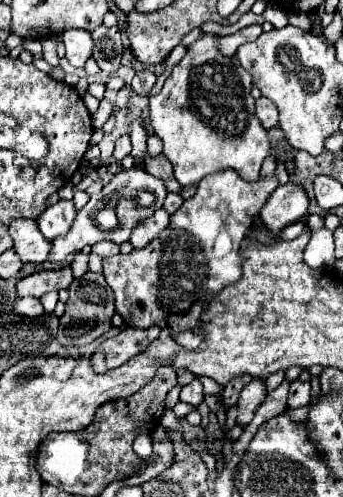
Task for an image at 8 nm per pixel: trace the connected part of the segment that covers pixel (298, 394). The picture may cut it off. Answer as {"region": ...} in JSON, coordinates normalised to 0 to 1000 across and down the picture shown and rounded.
{"region":[[[863,765],[848,771],[840,791],[840,819],[845,819],[845,823],[863,823],[863,819],[886,819],[892,811],[904,813],[904,805],[904,769]]]}

